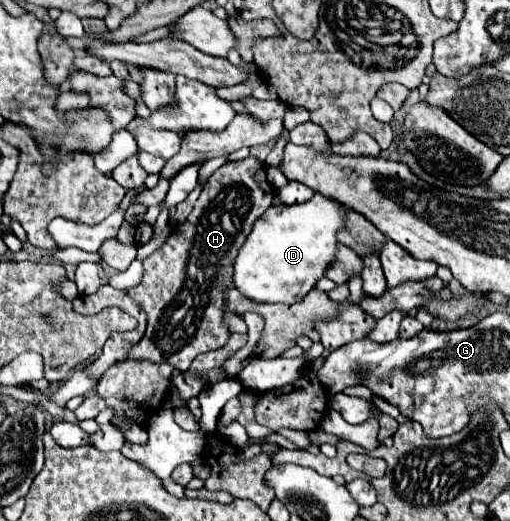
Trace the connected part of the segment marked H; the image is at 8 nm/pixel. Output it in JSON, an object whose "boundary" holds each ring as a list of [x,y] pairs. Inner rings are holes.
{"boundary":[[[248,156],[246,160],[238,162],[226,162],[208,178],[188,220],[182,226],[176,226],[168,236],[168,240],[164,242],[164,246],[142,262],[144,264],[142,282],[126,290],[130,298],[138,302],[138,306],[144,306],[148,316],[148,328],[142,340],[134,348],[130,348],[130,354],[124,360],[148,360],[154,364],[170,364],[180,372],[186,372],[190,362],[198,354],[222,348],[226,344],[230,332],[222,324],[222,314],[224,314],[226,290],[232,284],[232,264],[238,256],[240,246],[250,234],[254,222],[266,212],[268,206],[273,204],[275,195],[272,194],[275,193],[276,190],[270,186],[266,178],[266,166],[254,156]]]}

